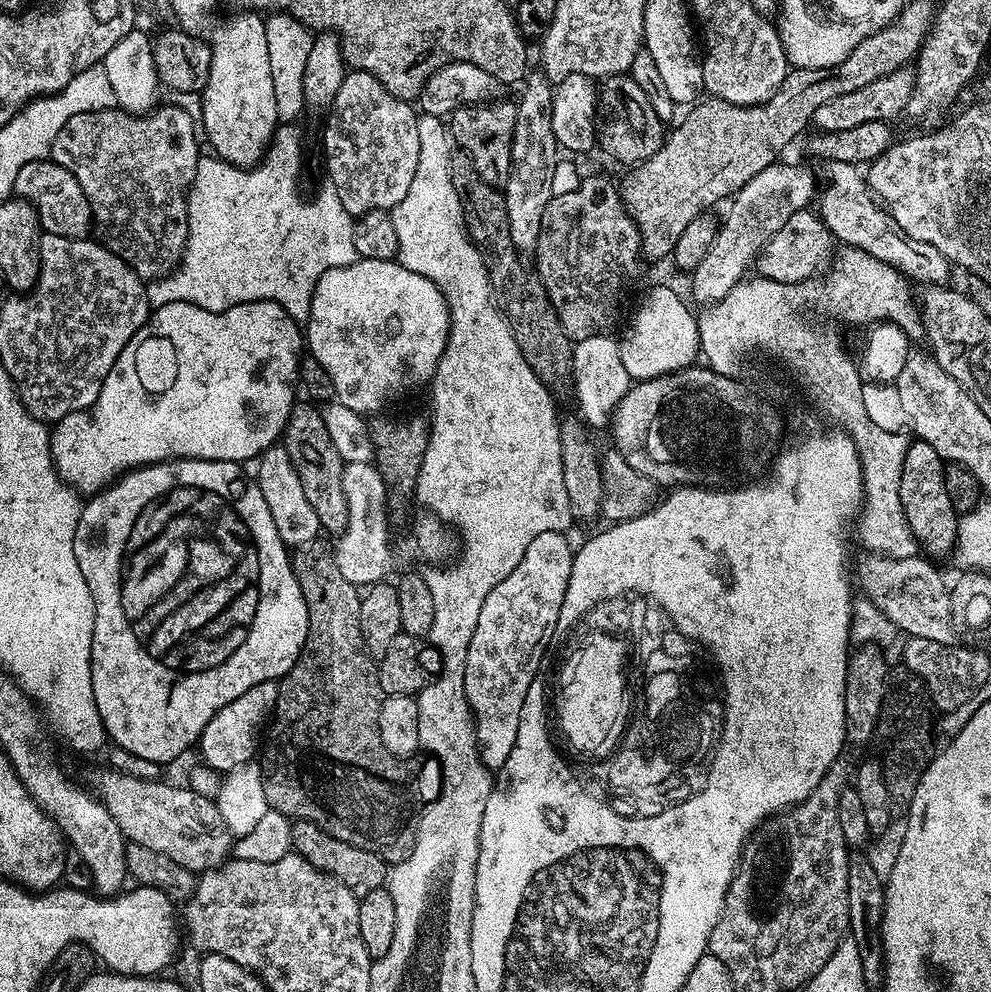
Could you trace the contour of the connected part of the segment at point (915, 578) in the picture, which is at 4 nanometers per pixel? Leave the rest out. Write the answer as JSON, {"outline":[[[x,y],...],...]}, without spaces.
{"outline":[[[864,554],[860,561],[854,564],[854,580],[858,585],[862,596],[874,604],[893,623],[896,630],[905,637],[928,638],[938,643],[955,645],[958,638],[958,630],[952,624],[952,611],[950,610],[950,598],[952,597],[949,585],[944,585],[940,572],[935,568],[933,561],[928,558],[920,560],[919,555],[910,558],[895,560],[889,556],[877,556]]]}

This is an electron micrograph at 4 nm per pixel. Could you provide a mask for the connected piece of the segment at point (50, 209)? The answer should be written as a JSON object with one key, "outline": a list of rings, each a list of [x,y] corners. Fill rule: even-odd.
{"outline":[[[51,158],[26,162],[26,166],[18,170],[18,178],[14,178],[12,191],[19,199],[34,206],[44,232],[84,238],[91,233],[88,231],[93,231],[92,208],[84,197],[82,186],[76,176],[70,174],[70,170],[66,170]]]}

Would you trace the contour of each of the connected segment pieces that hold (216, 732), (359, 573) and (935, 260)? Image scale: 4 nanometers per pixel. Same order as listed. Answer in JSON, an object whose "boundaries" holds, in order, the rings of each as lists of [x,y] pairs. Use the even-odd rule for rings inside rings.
{"boundaries":[[[[267,680],[242,694],[242,698],[234,698],[204,728],[198,741],[198,749],[203,763],[216,769],[221,774],[227,774],[234,768],[247,764],[258,752],[258,741],[262,736],[262,729],[269,723],[270,717],[276,711],[276,699],[280,693],[280,685],[275,680]]],[[[354,462],[344,466],[342,490],[346,494],[348,525],[334,547],[336,552],[342,552],[342,546],[346,546],[346,579],[357,586],[379,584],[392,568],[392,552],[388,549],[390,489],[375,463]]],[[[831,162],[824,172],[828,179],[828,185],[823,185],[818,196],[818,215],[832,231],[841,245],[849,248],[857,248],[882,262],[886,262],[891,268],[899,270],[909,281],[917,280],[920,286],[940,286],[945,283],[948,276],[950,262],[934,246],[926,242],[911,240],[901,232],[892,217],[883,207],[878,206],[863,175],[858,173],[857,165],[846,162]]]]}

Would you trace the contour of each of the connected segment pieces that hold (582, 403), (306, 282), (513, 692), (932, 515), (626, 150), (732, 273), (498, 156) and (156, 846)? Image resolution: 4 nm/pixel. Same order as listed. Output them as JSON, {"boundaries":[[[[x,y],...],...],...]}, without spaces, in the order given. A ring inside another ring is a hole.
{"boundaries":[[[[611,335],[575,341],[570,384],[576,387],[576,404],[580,407],[578,415],[589,429],[607,429],[611,425],[618,402],[622,402],[633,383],[630,374],[626,374],[626,366],[622,366],[620,345]]],[[[296,122],[281,123],[272,136],[272,142],[263,160],[251,168],[235,168],[233,164],[228,164],[215,154],[201,155],[196,177],[188,192],[188,244],[184,247],[184,256],[174,271],[147,285],[148,303],[153,309],[166,306],[170,302],[190,302],[202,310],[225,312],[230,310],[230,306],[238,306],[255,300],[273,300],[281,304],[286,314],[290,314],[290,318],[294,318],[297,322],[306,322],[310,318],[310,302],[314,294],[314,286],[318,286],[318,278],[322,278],[322,274],[326,274],[328,270],[350,266],[357,260],[358,257],[354,250],[354,217],[344,209],[342,202],[338,202],[336,191],[330,186],[324,186],[324,189],[313,200],[300,200],[300,192],[296,189],[296,179],[299,178],[300,171],[304,168],[304,140],[300,137],[300,126]]],[[[547,532],[538,534],[538,538],[526,546],[522,562],[518,562],[513,572],[498,582],[490,594],[486,594],[486,602],[482,602],[482,611],[478,614],[478,626],[474,626],[474,638],[470,638],[470,650],[466,650],[464,689],[468,709],[472,711],[472,723],[476,725],[476,748],[480,751],[480,761],[490,770],[499,770],[506,758],[510,758],[510,750],[514,750],[526,690],[530,690],[530,682],[534,682],[540,665],[544,663],[544,653],[552,643],[552,632],[566,598],[566,586],[570,586],[574,548],[568,545],[566,538],[560,532]]],[[[919,438],[913,439],[906,450],[902,462],[902,476],[900,478],[900,497],[902,510],[906,514],[906,522],[914,534],[917,545],[924,548],[929,557],[937,558],[944,551],[953,547],[956,539],[958,513],[950,502],[950,494],[946,494],[946,480],[944,469],[946,461],[940,457],[938,450],[930,446],[930,442]]],[[[621,74],[609,76],[603,81],[602,91],[598,100],[608,111],[608,117],[603,117],[602,127],[598,132],[598,140],[604,148],[620,164],[635,166],[641,164],[646,158],[650,158],[659,148],[664,145],[666,135],[665,121],[654,114],[654,106],[650,106],[650,98],[638,86],[638,82],[632,80],[631,75]],[[604,84],[604,88],[603,88]]],[[[784,163],[771,164],[766,170],[754,174],[754,178],[750,178],[750,182],[746,182],[746,186],[731,197],[727,205],[728,213],[724,220],[722,216],[716,229],[714,246],[710,246],[710,250],[706,250],[706,258],[691,269],[693,301],[696,299],[703,306],[711,306],[726,298],[726,294],[730,294],[730,290],[734,290],[734,286],[749,275],[766,242],[782,230],[790,214],[805,211],[811,205],[808,203],[817,199],[818,184],[816,188],[815,178],[804,168]]],[[[485,102],[459,108],[450,117],[450,136],[463,155],[470,157],[474,170],[491,188],[503,189],[510,178],[510,150],[514,138],[515,103]]],[[[112,768],[94,773],[92,784],[95,795],[100,797],[106,810],[110,810],[110,818],[118,822],[125,841],[146,846],[146,850],[158,850],[158,854],[166,854],[170,862],[178,862],[178,866],[186,866],[186,870],[197,874],[217,868],[229,859],[234,837],[215,799],[202,797],[187,786],[175,788],[156,780],[139,780],[128,772],[115,772]]]]}

